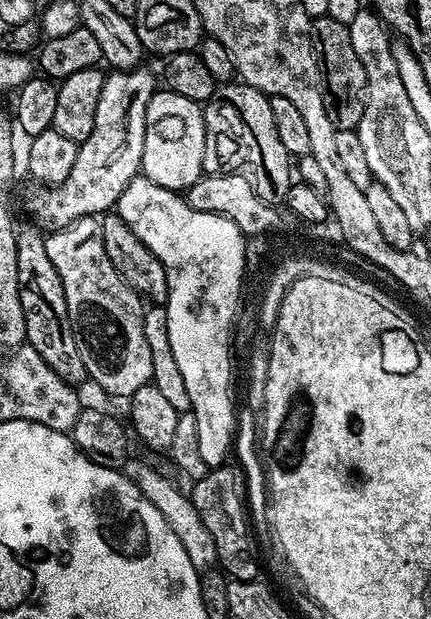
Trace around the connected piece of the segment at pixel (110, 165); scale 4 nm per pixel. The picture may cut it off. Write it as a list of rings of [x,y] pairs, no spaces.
[[[113,70],[105,74],[102,97],[98,97],[98,113],[94,113],[94,129],[90,137],[86,137],[86,141],[79,144],[78,157],[74,161],[74,169],[70,169],[70,177],[66,177],[66,181],[62,181],[56,187],[40,189],[36,199],[28,203],[29,209],[41,219],[39,222],[45,228],[59,229],[87,215],[100,217],[111,212],[118,197],[122,197],[122,189],[126,189],[126,185],[130,185],[130,181],[141,174],[142,145],[146,141],[146,109],[158,90],[158,79],[150,72],[140,70]]]

